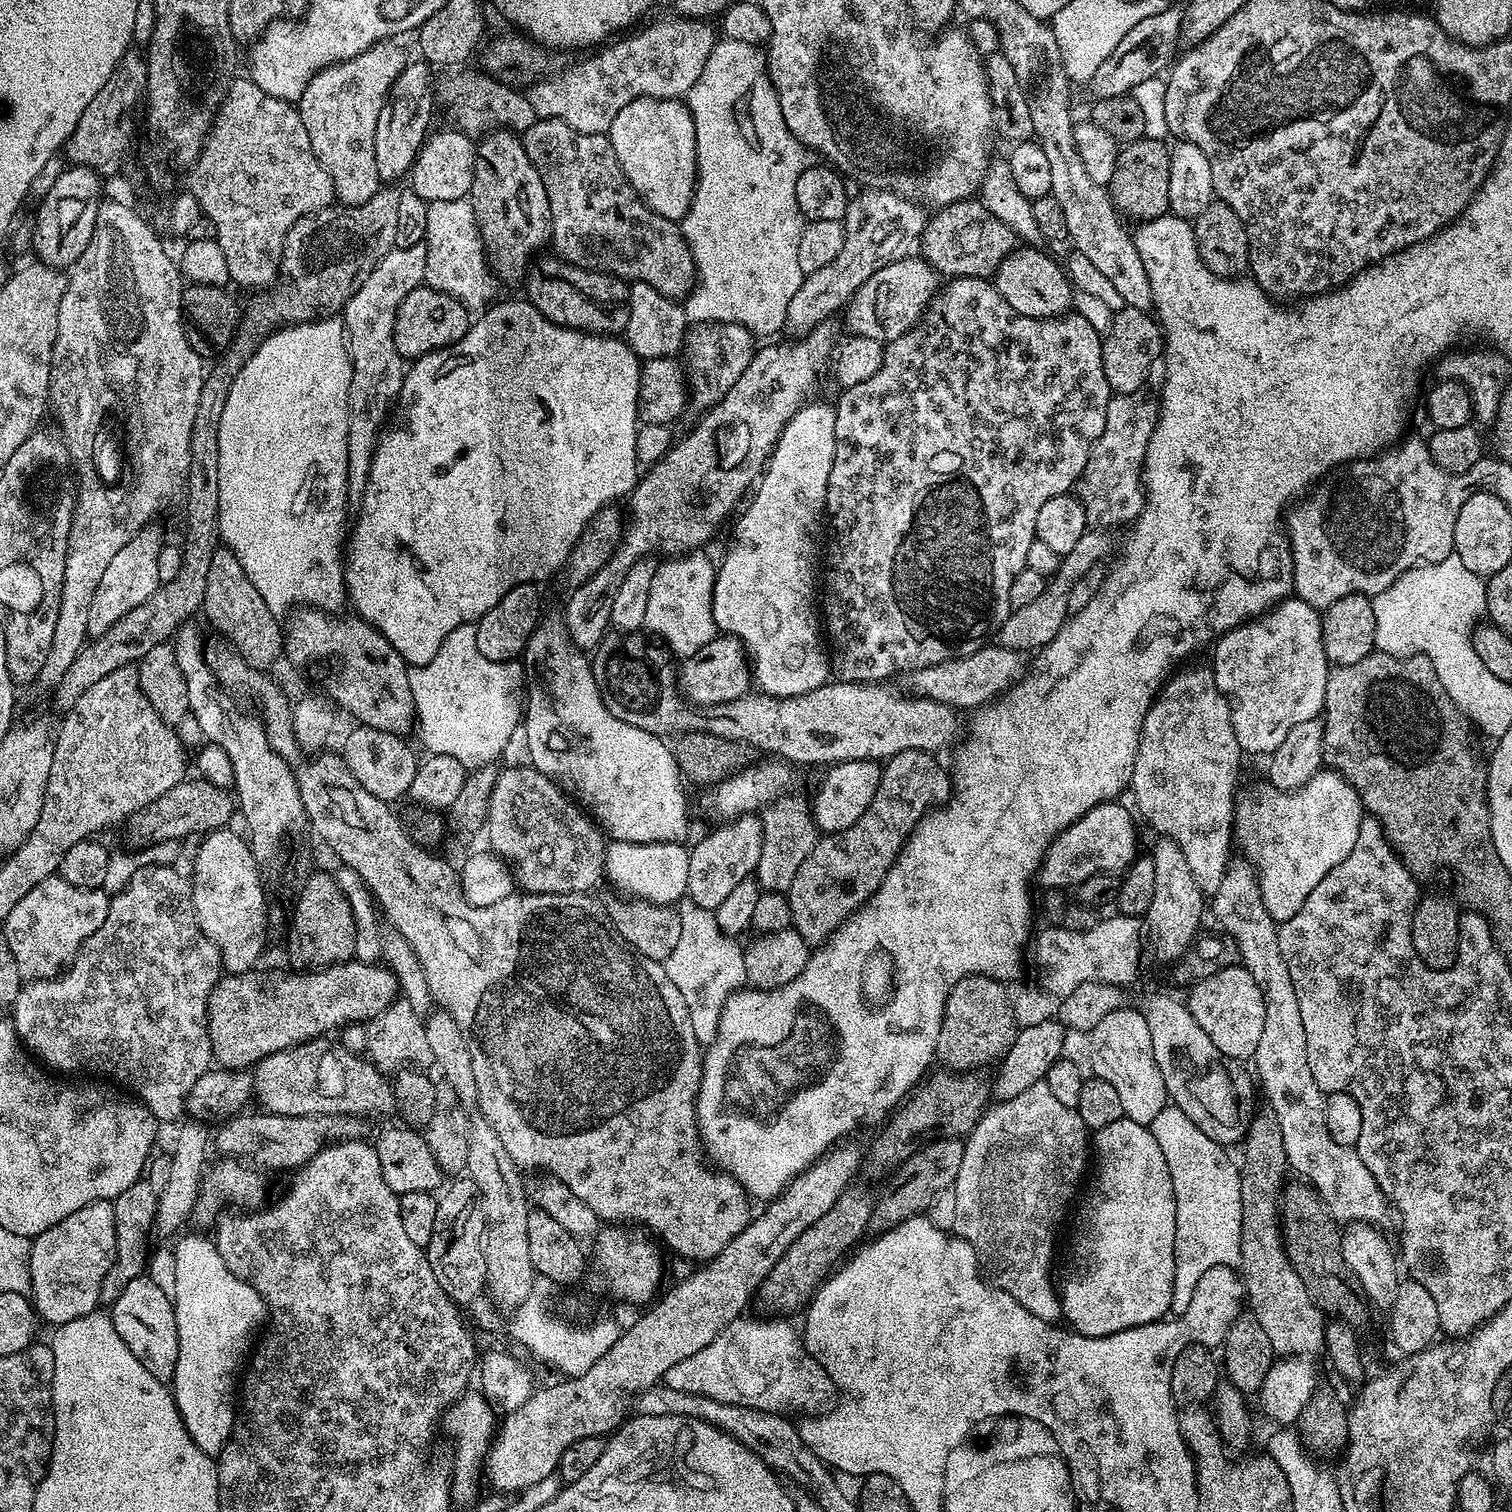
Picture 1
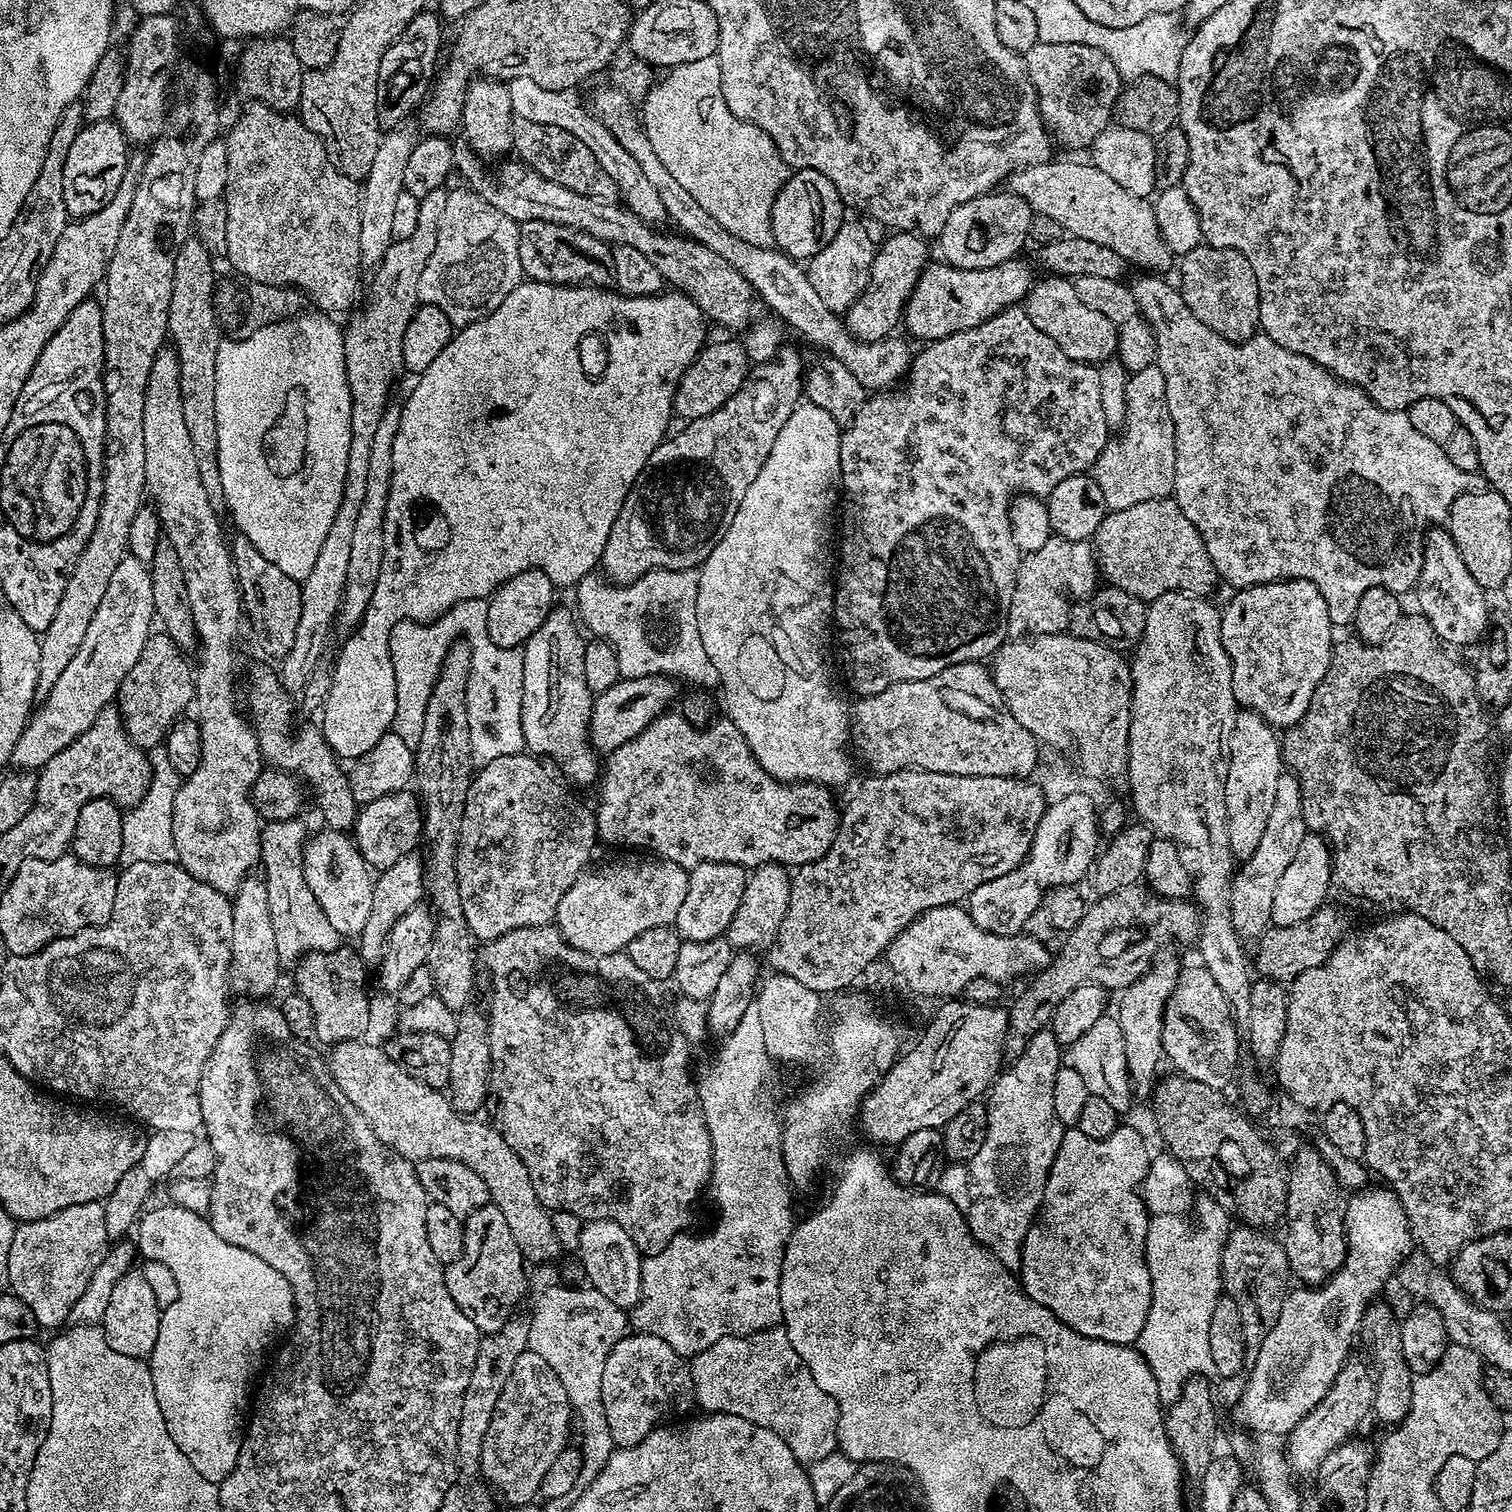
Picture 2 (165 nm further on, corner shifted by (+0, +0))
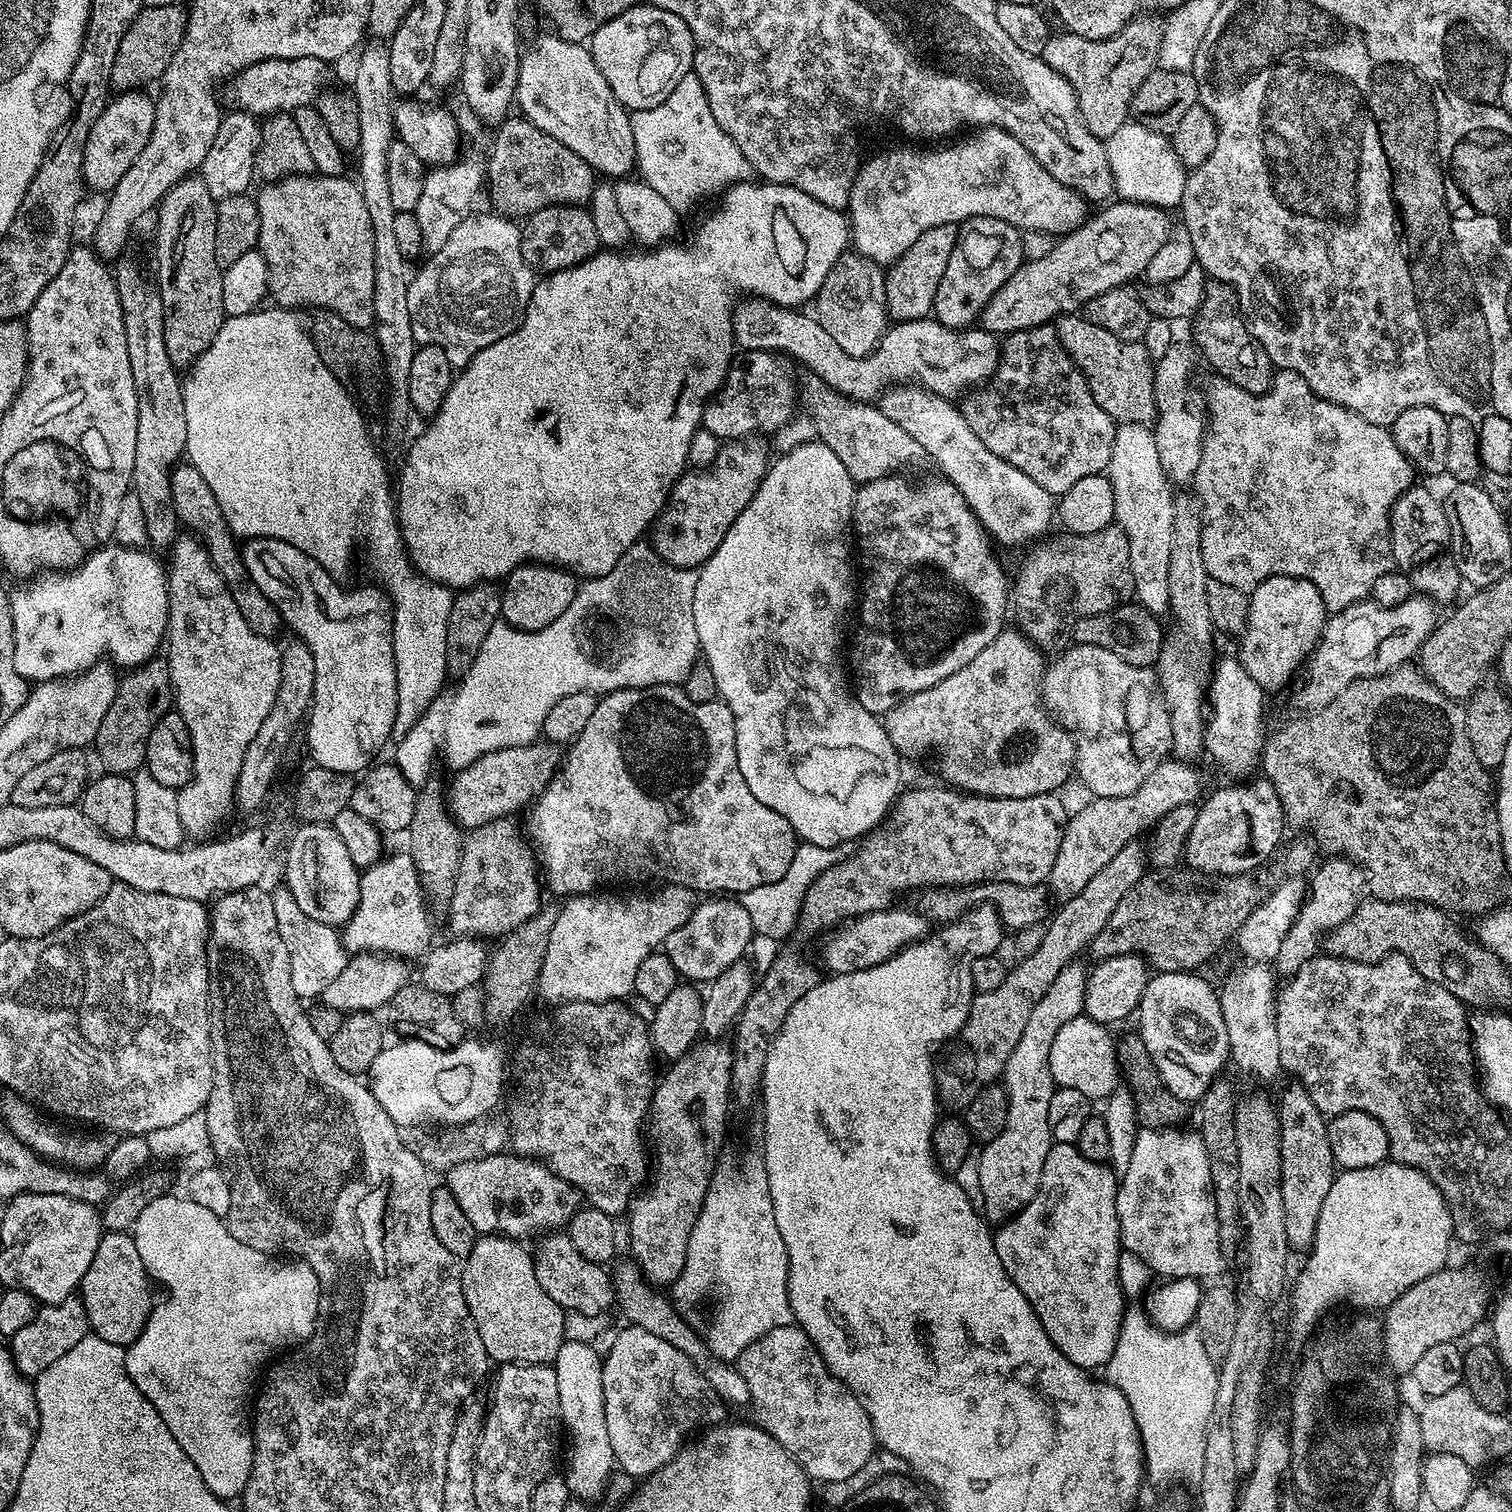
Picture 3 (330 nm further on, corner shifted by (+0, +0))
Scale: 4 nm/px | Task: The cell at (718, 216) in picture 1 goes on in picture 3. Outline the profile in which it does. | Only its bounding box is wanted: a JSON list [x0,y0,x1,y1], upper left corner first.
[631,74,753,208]

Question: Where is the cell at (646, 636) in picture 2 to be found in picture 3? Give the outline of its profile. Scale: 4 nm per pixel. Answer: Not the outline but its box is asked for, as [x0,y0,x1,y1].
[394,542,701,786]

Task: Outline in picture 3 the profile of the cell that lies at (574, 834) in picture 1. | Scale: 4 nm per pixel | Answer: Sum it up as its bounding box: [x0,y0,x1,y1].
[446,817,542,938]

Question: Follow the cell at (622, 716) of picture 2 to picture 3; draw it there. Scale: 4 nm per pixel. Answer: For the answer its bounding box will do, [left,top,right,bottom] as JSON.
[446,743,562,830]

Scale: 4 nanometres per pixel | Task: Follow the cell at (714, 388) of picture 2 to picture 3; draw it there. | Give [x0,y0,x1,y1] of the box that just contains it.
[702,351,798,442]

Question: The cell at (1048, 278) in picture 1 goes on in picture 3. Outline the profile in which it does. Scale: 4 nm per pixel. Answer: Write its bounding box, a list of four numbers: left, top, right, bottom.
[1054,314,1158,425]

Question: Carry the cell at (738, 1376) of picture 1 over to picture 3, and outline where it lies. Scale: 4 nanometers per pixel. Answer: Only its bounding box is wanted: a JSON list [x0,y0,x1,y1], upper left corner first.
[734,1323,877,1482]

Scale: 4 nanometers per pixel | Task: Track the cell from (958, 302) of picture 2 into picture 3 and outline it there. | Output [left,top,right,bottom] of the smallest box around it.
[978,198,1174,338]

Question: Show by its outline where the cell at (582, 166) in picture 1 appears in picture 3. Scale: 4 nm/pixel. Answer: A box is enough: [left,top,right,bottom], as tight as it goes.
[486,114,598,205]

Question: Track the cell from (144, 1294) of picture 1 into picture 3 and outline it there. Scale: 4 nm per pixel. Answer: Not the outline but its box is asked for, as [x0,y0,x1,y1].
[78,1231,154,1346]

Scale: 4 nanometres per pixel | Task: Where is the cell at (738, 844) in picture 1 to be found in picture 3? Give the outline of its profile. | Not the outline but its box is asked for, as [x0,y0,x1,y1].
[662,894,754,982]

